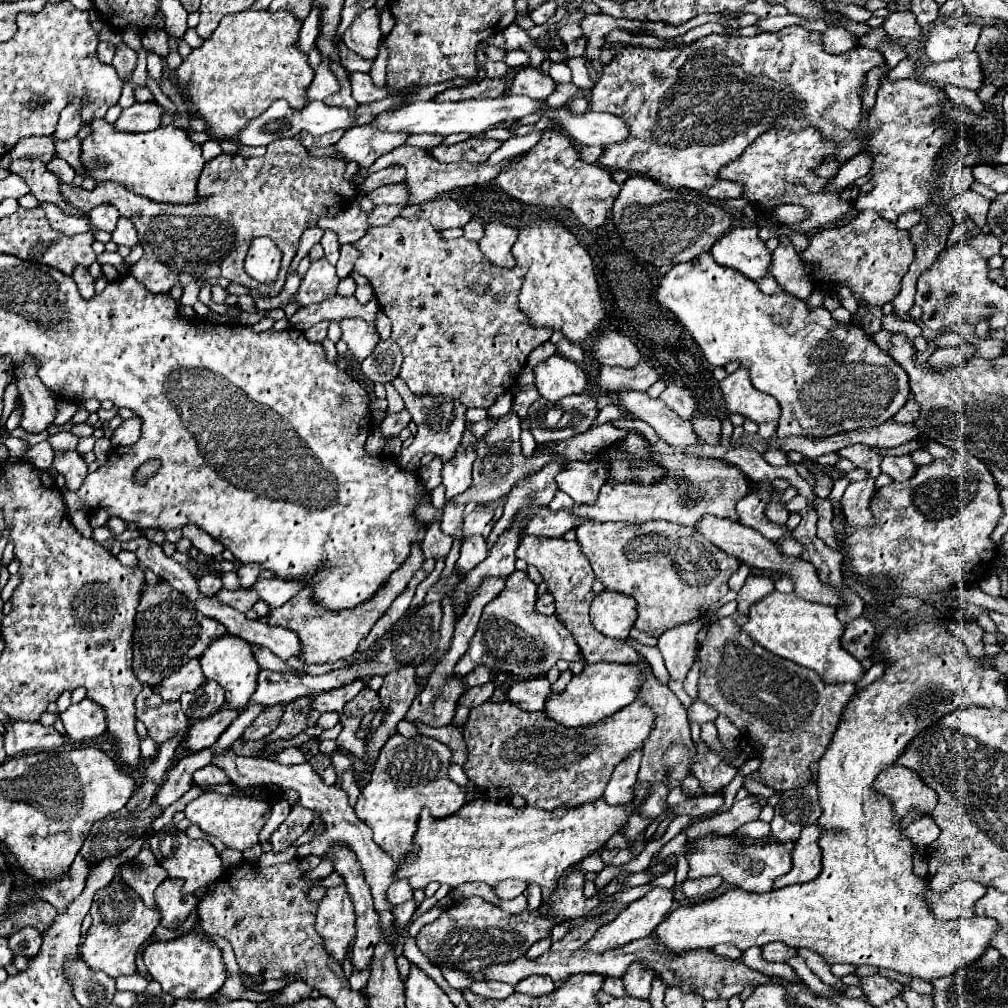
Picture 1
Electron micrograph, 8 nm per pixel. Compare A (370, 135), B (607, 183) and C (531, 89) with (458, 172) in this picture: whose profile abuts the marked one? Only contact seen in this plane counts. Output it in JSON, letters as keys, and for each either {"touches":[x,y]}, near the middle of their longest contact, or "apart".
{"A":{"touches":[385,153]},"B":{"touches":[507,167]},"C":"apart"}

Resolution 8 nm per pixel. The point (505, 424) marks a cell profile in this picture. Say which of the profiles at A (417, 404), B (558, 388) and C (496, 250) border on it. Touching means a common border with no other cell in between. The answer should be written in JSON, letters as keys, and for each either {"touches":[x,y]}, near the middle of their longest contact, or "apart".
{"A":"apart","B":"apart","C":"apart"}

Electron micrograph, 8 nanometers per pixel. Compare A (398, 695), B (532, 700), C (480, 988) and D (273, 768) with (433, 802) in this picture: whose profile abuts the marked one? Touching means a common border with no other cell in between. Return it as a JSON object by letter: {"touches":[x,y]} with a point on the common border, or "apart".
{"A":{"touches":[380,749]},"B":"apart","C":"apart","D":{"touches":[372,836]}}

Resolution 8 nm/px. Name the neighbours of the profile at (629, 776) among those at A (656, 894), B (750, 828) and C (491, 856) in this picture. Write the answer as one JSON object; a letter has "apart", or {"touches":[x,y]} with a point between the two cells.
{"A":"apart","B":"apart","C":{"touches":[615,804]}}

